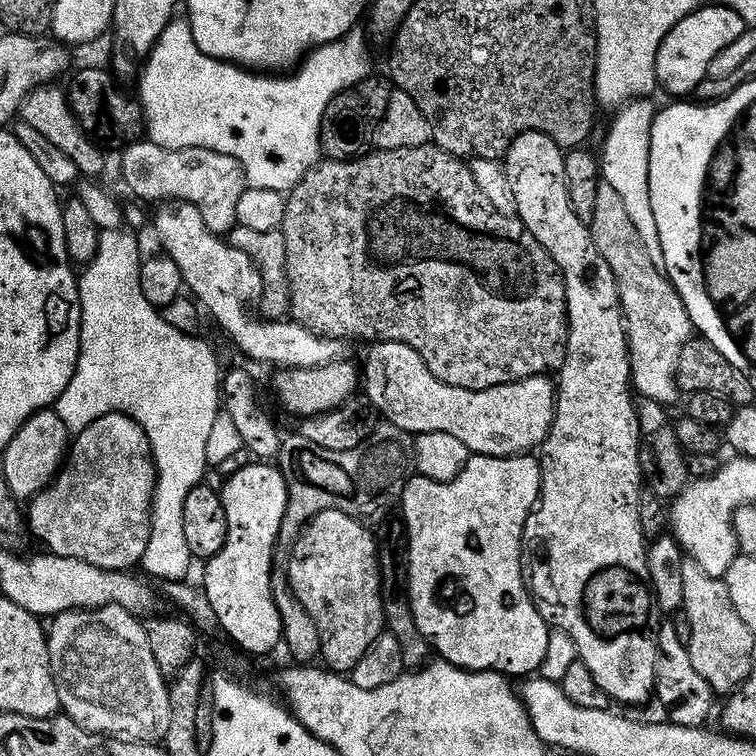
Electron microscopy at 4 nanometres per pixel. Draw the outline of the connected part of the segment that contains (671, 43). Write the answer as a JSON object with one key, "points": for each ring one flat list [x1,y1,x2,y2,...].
{"points":[[722,2,705,3,704,7,696,8,690,14,686,14,675,26,662,38,656,55,656,83,661,89,673,92,673,97,684,98,687,94,695,93,698,82,702,82,708,76,708,67,711,59,720,50,730,46,738,38,746,25,742,17,733,10,727,8]]}

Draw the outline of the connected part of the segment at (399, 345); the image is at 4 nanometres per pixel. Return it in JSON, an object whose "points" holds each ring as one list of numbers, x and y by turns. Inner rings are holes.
{"points":[[380,340,373,343,372,348,368,352,368,373,362,376,362,392,369,404,376,407,377,413,381,417,384,416,392,424,397,424,404,432,412,432,411,434,419,434,422,432,441,432,442,434,454,434,454,438,458,438,458,442,462,442,462,446,466,446,469,453,478,456,518,456,521,454,531,453,533,450,539,449,543,444,546,434,552,425,552,408,556,405,556,390,553,381,547,375,531,376,530,378,522,378,515,380,509,384,499,384,498,386,490,386,489,388,463,388,462,386,450,386,446,382,442,382,438,378,434,378,434,374,430,374,430,370,426,366,426,362,422,362,420,354,413,350,410,346,406,346,403,342,394,342,393,340]]}

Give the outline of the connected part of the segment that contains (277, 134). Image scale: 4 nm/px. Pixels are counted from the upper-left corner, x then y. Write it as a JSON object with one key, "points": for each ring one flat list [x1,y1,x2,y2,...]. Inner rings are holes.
{"points":[[359,30,347,32,338,40,313,48,299,61,293,76,257,74,226,60,216,60,198,50,191,32,181,32,181,36,165,34,160,37,138,76,138,100,142,105,147,139,163,148,209,148,230,154,242,166,245,181,254,188,282,193,291,190,305,172,317,163,320,152,319,126,327,103,344,89,359,83,370,72,368,44]]}

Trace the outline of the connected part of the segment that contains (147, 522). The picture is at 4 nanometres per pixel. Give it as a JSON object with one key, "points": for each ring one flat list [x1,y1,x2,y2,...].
{"points":[[108,412,90,420,86,427,71,437,66,459,56,479,27,501,26,524,31,535,36,535,53,556,78,558,99,568,128,570,139,565,148,545,152,525,152,491,155,489,156,467,142,426,124,412]]}

